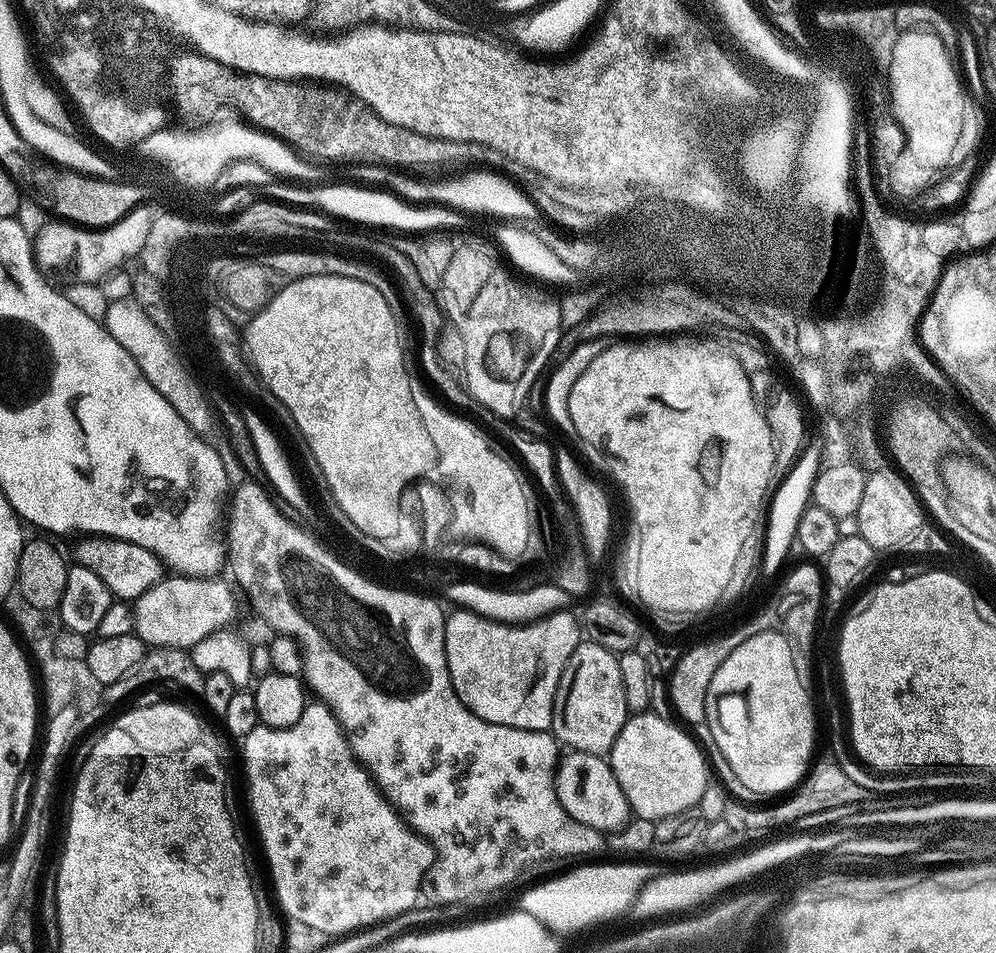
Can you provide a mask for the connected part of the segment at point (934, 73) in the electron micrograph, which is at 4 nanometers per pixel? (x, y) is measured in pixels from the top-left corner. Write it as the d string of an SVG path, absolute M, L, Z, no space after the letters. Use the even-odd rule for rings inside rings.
M901 31L893 46L892 80L900 116L897 123L904 132L902 160L905 164L898 172L901 197L912 198L924 192L950 165L950 154L958 143L962 120L970 109L960 85L961 73L956 73L954 65L946 47L931 31Z

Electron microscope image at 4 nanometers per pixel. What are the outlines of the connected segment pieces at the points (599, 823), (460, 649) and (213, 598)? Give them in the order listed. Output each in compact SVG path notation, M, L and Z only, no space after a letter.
M569 751L559 761L556 769L556 793L569 816L593 827L596 832L617 832L630 819L626 794L622 794L622 786L618 786L618 778L612 773L612 765L604 756Z
M456 610L444 621L444 653L450 670L452 688L474 715L498 726L518 730L547 732L552 727L552 711L558 690L558 678L582 642L582 624L571 610L561 610L543 616L535 622L517 625L500 623L480 616L475 611Z
M174 574L144 591L132 606L133 631L149 647L190 650L202 638L227 629L232 620L232 592L220 578Z

